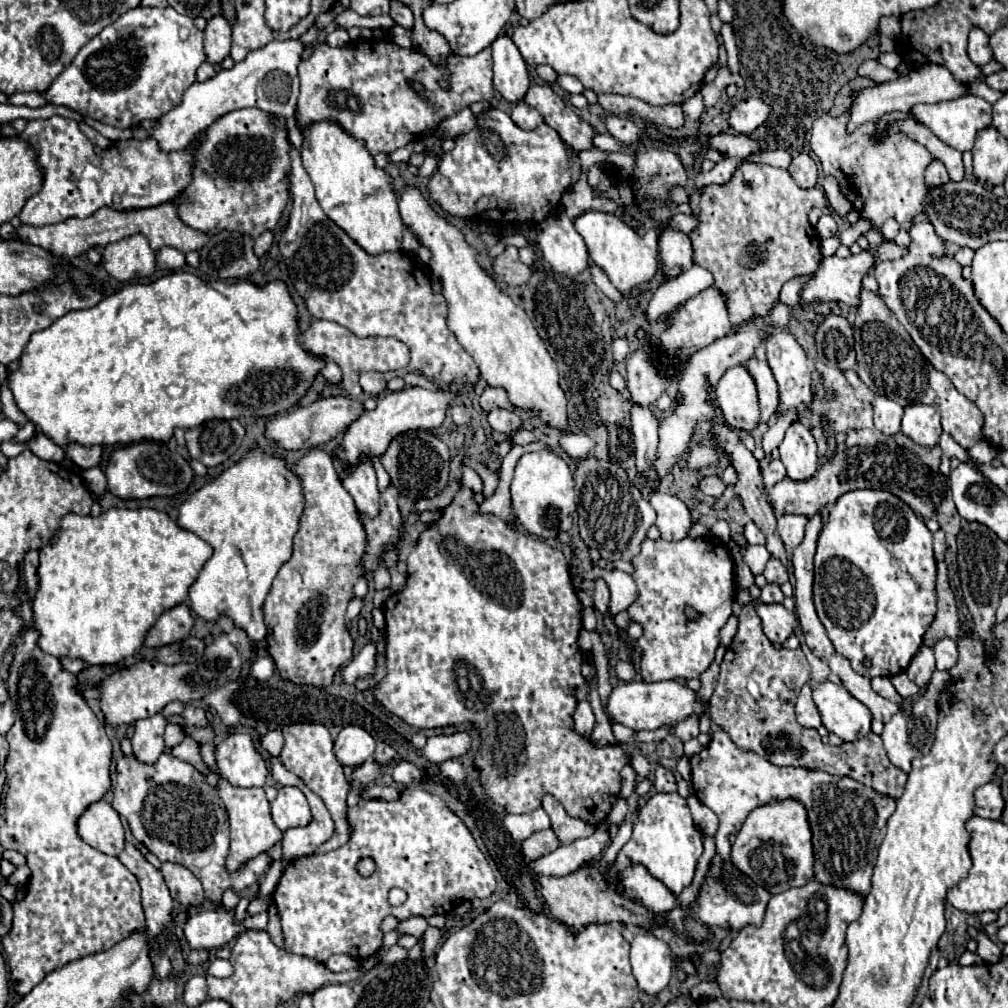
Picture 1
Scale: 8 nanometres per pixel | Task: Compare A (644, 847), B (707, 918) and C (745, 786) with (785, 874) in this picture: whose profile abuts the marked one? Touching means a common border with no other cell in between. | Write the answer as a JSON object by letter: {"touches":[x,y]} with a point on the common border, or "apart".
{"A":"apart","B":{"touches":[749,877]},"C":{"touches":[806,819]}}

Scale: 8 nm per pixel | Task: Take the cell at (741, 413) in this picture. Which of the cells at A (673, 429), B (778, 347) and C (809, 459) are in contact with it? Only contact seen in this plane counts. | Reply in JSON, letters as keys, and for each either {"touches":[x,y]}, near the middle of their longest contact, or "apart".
{"A":{"touches":[717,383]},"B":"apart","C":"apart"}

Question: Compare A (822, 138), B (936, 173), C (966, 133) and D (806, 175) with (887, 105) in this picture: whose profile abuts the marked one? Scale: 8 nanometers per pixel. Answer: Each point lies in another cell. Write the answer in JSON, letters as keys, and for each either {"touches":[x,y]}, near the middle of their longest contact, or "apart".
{"A":{"touches":[871,121]},"B":"apart","C":{"touches":[936,102]},"D":"apart"}

